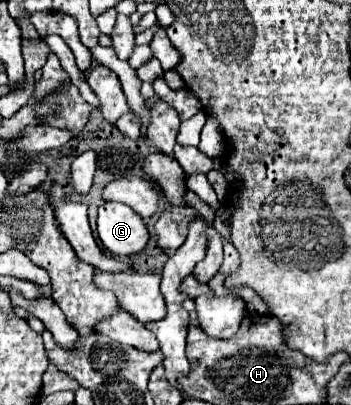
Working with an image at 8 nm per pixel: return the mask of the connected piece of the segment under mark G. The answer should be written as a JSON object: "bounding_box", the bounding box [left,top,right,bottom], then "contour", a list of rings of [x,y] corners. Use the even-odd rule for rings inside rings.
{"bounding_box":[97,201,149,257],"contour":[[[103,201],[99,205],[97,231],[105,249],[115,257],[135,255],[149,241],[149,231],[141,215],[117,201]]]}

